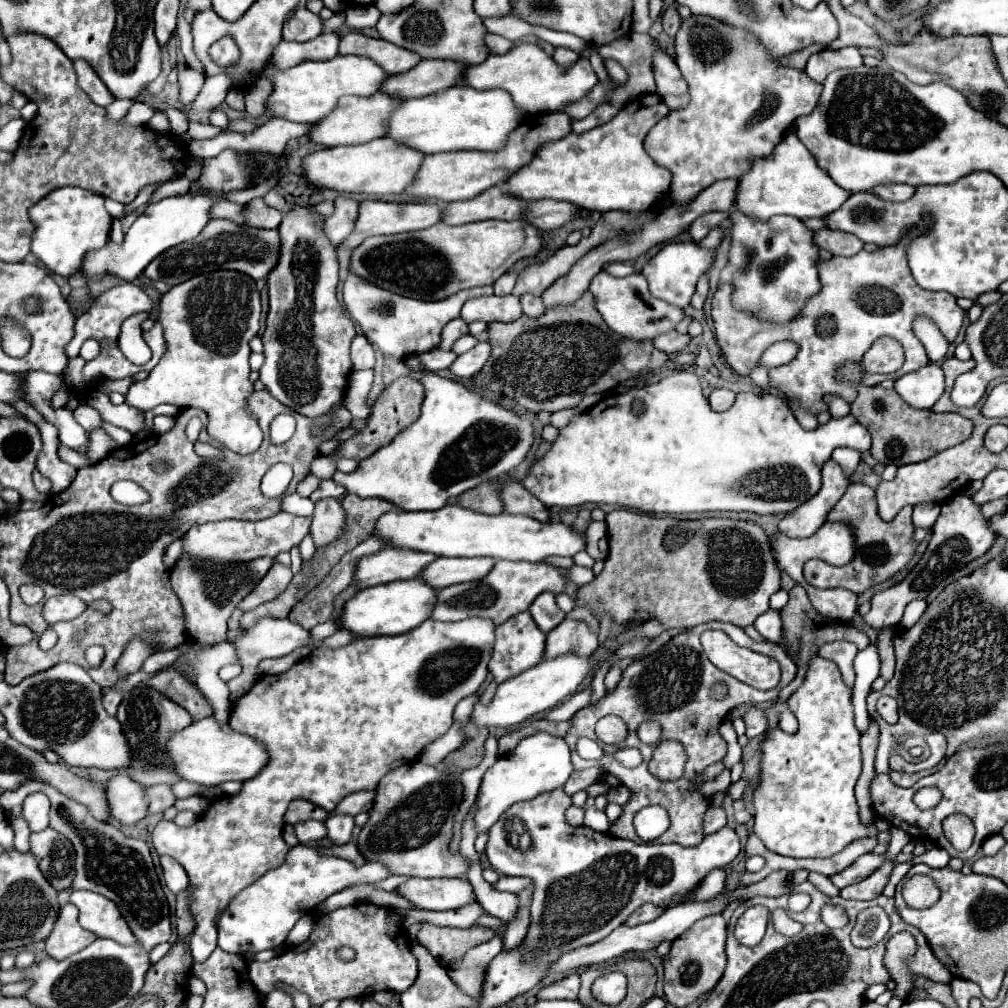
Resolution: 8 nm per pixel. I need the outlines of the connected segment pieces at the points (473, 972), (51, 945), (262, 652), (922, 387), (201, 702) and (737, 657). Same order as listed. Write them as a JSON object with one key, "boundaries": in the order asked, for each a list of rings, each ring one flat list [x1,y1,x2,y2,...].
{"boundaries":[[[495,936,493,940,479,944,477,948,471,948,461,962,453,962,449,966,449,976,453,978,453,982,471,998,479,996,481,992,481,984,483,984,483,974,487,964,491,962,491,958,495,954,499,954,503,950,503,940,499,936]],[[67,904,59,910,59,918,51,936,47,938,47,954,55,960,63,960,83,948,87,948,95,940,95,934,81,928,77,920,77,908]],[[259,618,251,628,243,630,239,636,235,636,231,640,235,652,237,652,237,660,241,664,242,672,236,678,227,682,230,697,229,703,233,704,243,692,247,692,253,682,257,680,257,664,265,658,279,658,279,656,285,656,289,652,293,652,295,648,301,648,301,646,307,646,311,644,311,638,309,638,309,632,303,630,299,624,293,624,289,620,275,620,275,618]],[[927,364,917,372,909,372,895,382,899,396,915,408,933,408,945,392,945,376,941,366]],[[171,668,161,670,161,672,157,672,157,676,153,676,151,680,147,680,147,684,153,686,153,688,157,688,161,694,165,694,167,698,171,698,179,706,183,706,193,716,193,720,201,720,201,718,211,716,211,706,207,704,207,700,179,672,171,670]],[[707,630,701,634,701,644,717,668,757,690,771,690,781,680,781,668,775,660,737,646,725,632]]]}

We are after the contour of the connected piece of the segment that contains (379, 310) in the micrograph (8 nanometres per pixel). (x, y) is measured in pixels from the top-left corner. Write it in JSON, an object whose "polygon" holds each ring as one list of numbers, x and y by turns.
{"polygon":[[349,274,343,284,343,302,345,302,351,318,361,326,367,340,383,352,383,356,391,356,395,360,399,360,399,358,403,360,407,354,423,354,423,352,429,352,431,348,439,346,443,326,449,320,459,318,461,306,465,304,465,300,469,300,473,296,485,296,485,294,493,294,493,286,469,288,469,290,457,292,455,296,449,296,445,300,423,302,423,300,403,298,399,294,381,290,353,274]]}

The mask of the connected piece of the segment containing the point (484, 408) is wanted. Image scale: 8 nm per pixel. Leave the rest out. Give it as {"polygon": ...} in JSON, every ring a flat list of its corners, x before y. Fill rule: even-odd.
{"polygon":[[425,374,421,384,425,386,425,402,419,420,403,430,391,444,361,460,355,472,333,474,333,480,349,494,385,498,401,510,435,510,443,508,447,498,507,474,527,456,533,444,529,416,519,416,499,404,483,400,449,378]]}

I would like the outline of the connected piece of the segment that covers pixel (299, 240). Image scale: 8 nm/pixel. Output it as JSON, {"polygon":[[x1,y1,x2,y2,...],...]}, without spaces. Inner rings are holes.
{"polygon":[[301,206,285,214,279,226,279,236,281,236,279,264,275,264,275,268,267,276,269,314,267,314,267,328,263,332,265,362,259,370,261,382,271,392,273,398,277,398,281,404,291,408,293,412,299,412,307,418,331,414,333,420,337,422,343,420,343,426,333,426,333,428,343,430,351,424,351,414,345,408,339,408,339,402,343,400,347,392,349,372,353,368,349,358,349,346,357,330,355,330,355,324,345,316,337,300,339,266,337,266,335,246,323,234,323,216,311,214,307,208,301,208]]}

